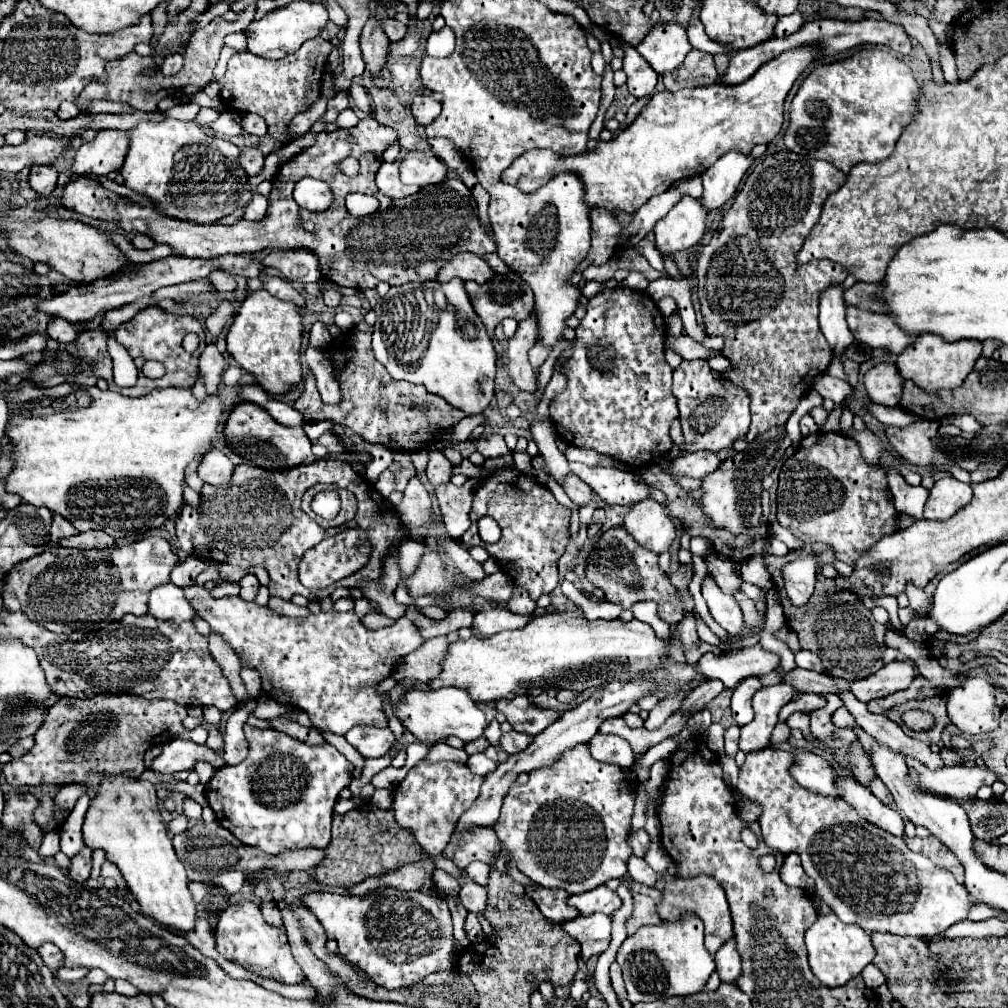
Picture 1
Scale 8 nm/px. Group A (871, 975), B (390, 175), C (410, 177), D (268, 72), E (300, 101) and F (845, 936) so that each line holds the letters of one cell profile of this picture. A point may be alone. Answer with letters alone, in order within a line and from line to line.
A
B
C
D E
F

